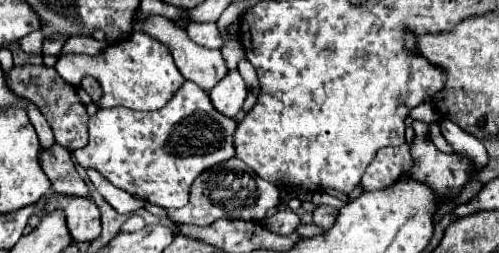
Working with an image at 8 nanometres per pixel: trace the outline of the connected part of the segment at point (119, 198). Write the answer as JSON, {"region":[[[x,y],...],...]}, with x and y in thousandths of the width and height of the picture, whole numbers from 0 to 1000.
{"region":[[[172,668],[176,676],[176,700],[180,700],[180,715],[188,723],[188,739],[192,739],[192,755],[236,834],[236,842],[265,842],[265,834],[273,834],[273,826],[281,826],[281,818],[289,818],[293,802],[285,794],[285,787],[277,787],[277,779],[269,779],[269,771],[261,771],[261,763],[253,763],[248,747],[240,747],[240,739],[232,739],[232,731],[224,731],[204,684],[196,684],[192,668]]]}

